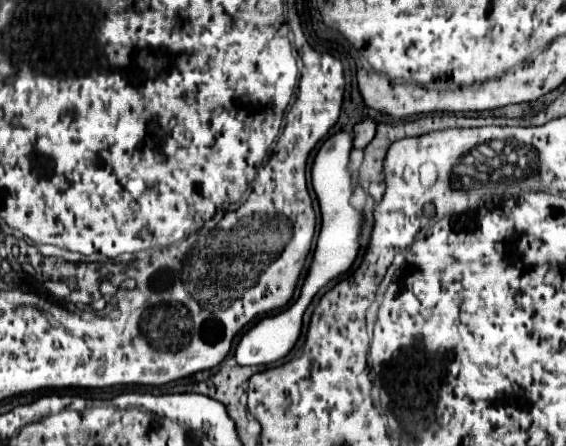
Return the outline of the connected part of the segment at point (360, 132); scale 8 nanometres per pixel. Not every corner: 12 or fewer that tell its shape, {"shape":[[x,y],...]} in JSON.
{"shape":[[365,119],[353,129],[353,147],[365,149],[375,135],[375,121]]}

